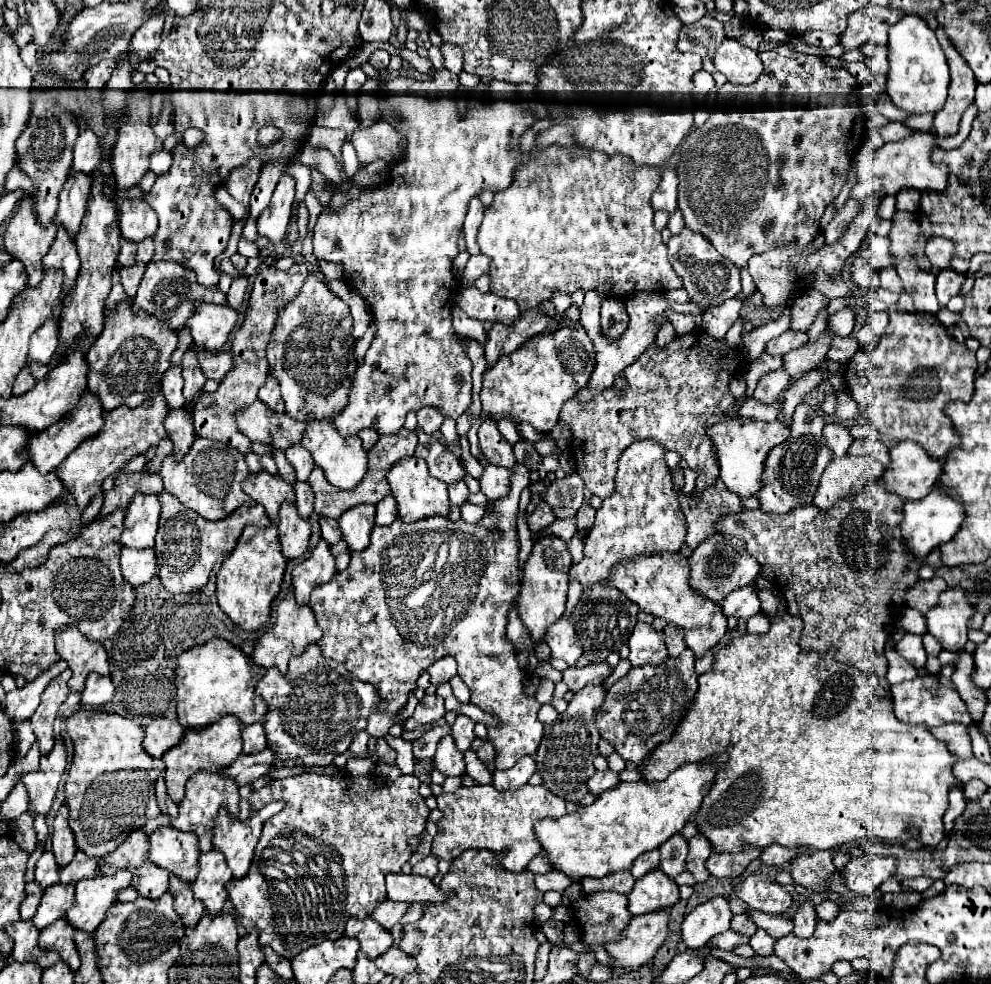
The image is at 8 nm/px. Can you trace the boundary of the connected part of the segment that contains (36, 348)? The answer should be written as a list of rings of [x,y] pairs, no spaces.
[[[48,317],[46,323],[30,339],[28,365],[32,361],[36,361],[36,363],[50,363],[56,347],[58,347],[58,325],[54,323],[52,317]]]

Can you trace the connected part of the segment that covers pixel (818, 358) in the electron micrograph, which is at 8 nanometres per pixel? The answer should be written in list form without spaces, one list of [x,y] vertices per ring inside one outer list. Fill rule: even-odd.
[[[820,335],[816,343],[806,343],[804,347],[784,355],[782,369],[790,375],[792,381],[800,379],[804,373],[808,373],[814,367],[820,367],[820,363],[826,359],[830,339],[826,335]]]

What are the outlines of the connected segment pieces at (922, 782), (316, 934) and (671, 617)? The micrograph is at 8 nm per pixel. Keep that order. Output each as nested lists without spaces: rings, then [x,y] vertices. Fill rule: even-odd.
[[[760,589],[761,610],[766,611],[774,621],[768,629],[766,635],[752,635],[746,633],[740,639],[734,639],[730,645],[720,649],[714,657],[714,665],[708,673],[698,677],[698,693],[696,699],[688,711],[688,715],[682,719],[676,735],[668,743],[660,743],[660,747],[642,763],[642,773],[644,781],[663,781],[668,777],[670,771],[678,769],[680,765],[688,761],[704,761],[712,753],[728,753],[728,761],[724,767],[718,769],[714,785],[704,797],[700,811],[692,817],[692,821],[698,825],[698,831],[712,843],[716,851],[738,851],[744,843],[752,843],[756,847],[768,847],[772,841],[780,843],[784,847],[800,847],[800,845],[810,845],[816,849],[830,849],[842,843],[850,843],[856,839],[866,839],[866,837],[878,837],[882,841],[904,841],[904,829],[906,827],[918,827],[920,829],[920,841],[924,845],[936,847],[940,839],[944,837],[944,823],[942,817],[948,807],[948,793],[952,787],[960,787],[960,779],[954,775],[952,767],[958,761],[958,757],[946,749],[946,743],[936,739],[924,725],[908,725],[900,723],[894,715],[894,703],[892,697],[888,697],[888,683],[876,679],[874,675],[866,675],[854,665],[840,663],[834,659],[836,651],[830,647],[824,655],[818,651],[804,651],[800,647],[800,637],[802,637],[802,619],[794,617],[786,609],[786,601],[780,593],[772,589]]]
[[[302,773],[302,775],[296,775],[296,777],[286,777],[286,779],[280,779],[280,781],[274,781],[272,785],[266,785],[266,787],[262,787],[260,791],[254,791],[252,795],[250,795],[250,803],[252,803],[252,811],[250,811],[250,815],[254,813],[254,811],[258,811],[260,807],[264,807],[268,801],[286,801],[286,807],[280,811],[280,813],[276,813],[274,817],[270,817],[266,823],[264,823],[264,829],[262,829],[262,835],[264,835],[264,839],[278,839],[278,847],[274,849],[274,851],[288,851],[288,853],[296,853],[296,851],[300,851],[300,853],[304,853],[304,855],[310,855],[310,857],[262,857],[262,847],[256,847],[256,851],[254,851],[254,859],[252,859],[252,869],[248,869],[248,875],[244,877],[244,879],[234,879],[234,885],[232,885],[232,881],[228,883],[228,897],[232,899],[232,903],[234,903],[234,907],[236,907],[236,911],[238,911],[238,915],[240,915],[240,921],[242,921],[242,925],[244,927],[248,927],[248,929],[258,929],[258,933],[260,933],[260,945],[270,945],[278,955],[284,955],[286,959],[292,959],[294,955],[298,955],[300,951],[304,951],[304,949],[308,949],[308,947],[312,947],[312,945],[318,945],[320,941],[324,941],[324,939],[338,939],[338,937],[342,937],[342,933],[344,933],[344,927],[346,927],[346,921],[354,915],[354,917],[358,917],[358,919],[366,919],[366,917],[370,917],[370,913],[382,903],[382,901],[386,901],[386,887],[384,887],[384,877],[388,875],[388,873],[392,873],[392,871],[400,871],[402,869],[402,865],[410,859],[410,855],[412,855],[412,851],[410,851],[410,839],[412,837],[418,837],[424,829],[426,829],[426,817],[428,817],[428,813],[430,813],[430,809],[426,807],[426,803],[424,803],[424,799],[422,799],[422,795],[418,793],[418,789],[420,789],[420,781],[418,781],[418,777],[416,775],[400,775],[396,781],[390,781],[390,783],[386,783],[384,779],[378,779],[378,777],[340,777],[340,775],[318,775],[318,773]],[[290,831],[298,831],[298,835],[296,835],[296,843],[294,843],[294,837],[288,837],[288,833]],[[284,865],[298,865],[298,867],[304,867],[304,871],[306,871],[306,881],[304,881],[304,887],[290,887],[290,877],[288,875],[284,875],[284,871],[282,871],[282,867]]]
[[[680,553],[650,555],[644,559],[632,559],[632,563],[624,563],[624,567],[616,567],[616,589],[636,603],[640,611],[652,613],[654,617],[666,619],[670,625],[682,627],[684,641],[696,657],[710,651],[726,633],[726,617],[722,609],[688,585],[688,563],[686,557],[680,557]]]

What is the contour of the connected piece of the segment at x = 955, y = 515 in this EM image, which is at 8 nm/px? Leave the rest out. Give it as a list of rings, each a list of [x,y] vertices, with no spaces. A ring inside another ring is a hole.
[[[936,485],[932,491],[918,501],[906,501],[904,503],[904,521],[902,521],[902,537],[910,553],[918,559],[924,559],[934,547],[940,547],[948,543],[962,527],[964,523],[964,507],[954,501],[944,487]]]

